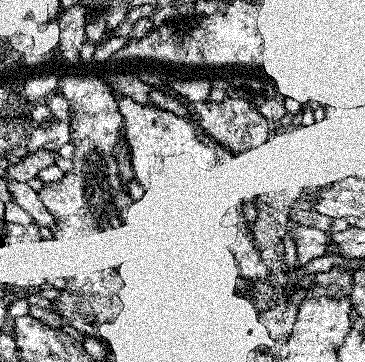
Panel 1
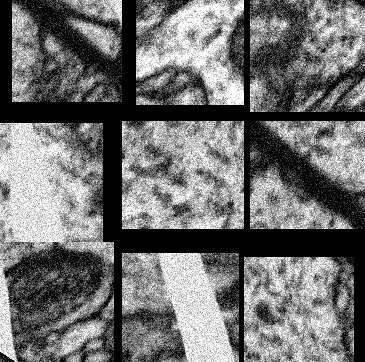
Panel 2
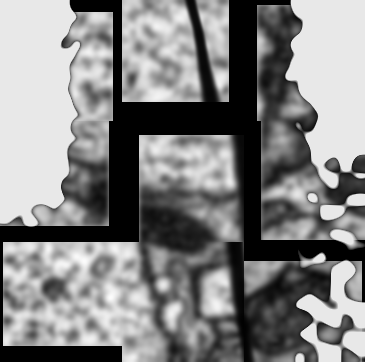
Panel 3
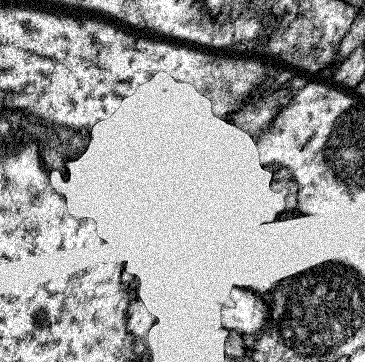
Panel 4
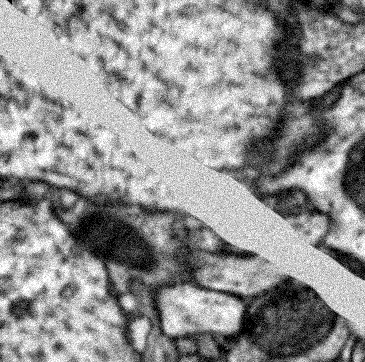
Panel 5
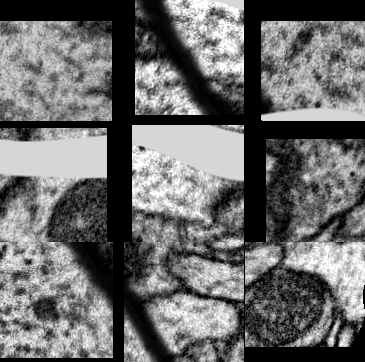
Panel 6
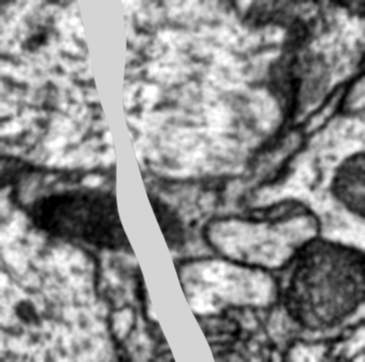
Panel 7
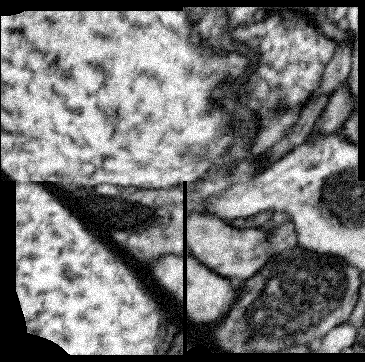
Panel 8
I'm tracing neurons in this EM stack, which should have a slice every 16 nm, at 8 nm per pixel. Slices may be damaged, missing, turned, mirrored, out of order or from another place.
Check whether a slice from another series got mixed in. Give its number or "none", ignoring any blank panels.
1

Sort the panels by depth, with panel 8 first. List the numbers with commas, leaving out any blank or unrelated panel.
8, 2, 4, 7, 6, 5, 3

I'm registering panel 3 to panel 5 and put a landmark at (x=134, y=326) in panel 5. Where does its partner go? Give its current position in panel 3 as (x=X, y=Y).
(x=165, y=309)

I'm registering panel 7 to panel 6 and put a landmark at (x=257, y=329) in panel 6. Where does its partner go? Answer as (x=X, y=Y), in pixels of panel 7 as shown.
(x=300, y=314)

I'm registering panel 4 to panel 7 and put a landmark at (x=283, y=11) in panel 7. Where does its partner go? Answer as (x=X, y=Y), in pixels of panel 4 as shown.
(x=255, y=2)

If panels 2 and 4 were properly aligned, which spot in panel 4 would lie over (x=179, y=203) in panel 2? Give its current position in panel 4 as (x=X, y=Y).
(x=91, y=30)

